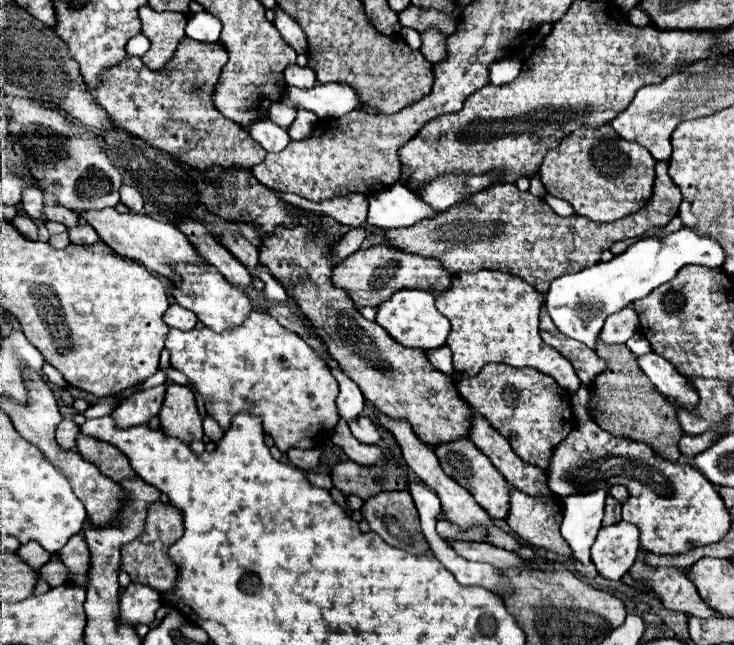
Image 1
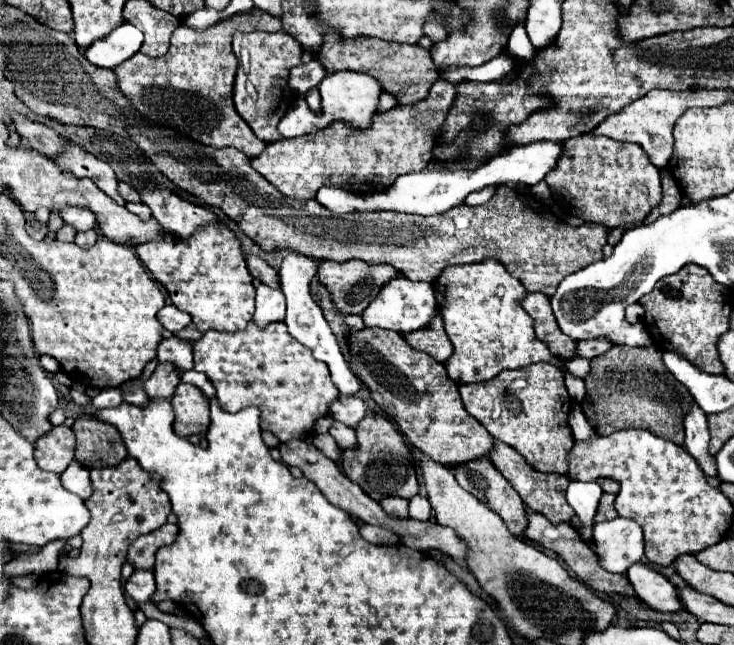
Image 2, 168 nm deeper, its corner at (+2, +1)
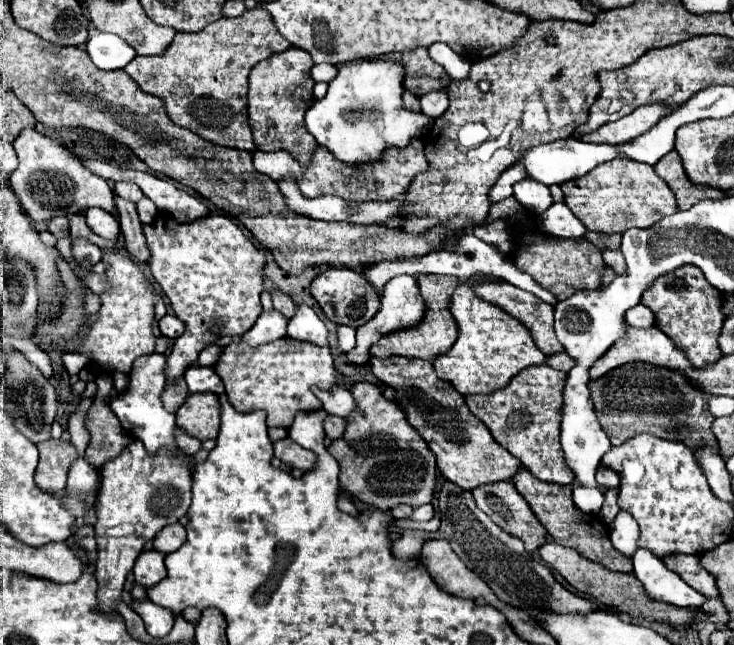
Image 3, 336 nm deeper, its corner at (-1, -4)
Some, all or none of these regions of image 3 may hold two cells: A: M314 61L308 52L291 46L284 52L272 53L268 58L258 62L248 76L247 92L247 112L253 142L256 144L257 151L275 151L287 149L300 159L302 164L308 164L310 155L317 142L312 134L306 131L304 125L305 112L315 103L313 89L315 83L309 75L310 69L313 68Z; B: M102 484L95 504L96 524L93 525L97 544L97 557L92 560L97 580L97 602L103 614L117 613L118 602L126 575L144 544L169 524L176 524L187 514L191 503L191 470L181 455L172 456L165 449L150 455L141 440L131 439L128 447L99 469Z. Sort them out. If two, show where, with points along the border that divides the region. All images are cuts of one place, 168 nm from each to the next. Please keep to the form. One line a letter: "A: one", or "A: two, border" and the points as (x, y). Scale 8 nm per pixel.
A: one
B: one

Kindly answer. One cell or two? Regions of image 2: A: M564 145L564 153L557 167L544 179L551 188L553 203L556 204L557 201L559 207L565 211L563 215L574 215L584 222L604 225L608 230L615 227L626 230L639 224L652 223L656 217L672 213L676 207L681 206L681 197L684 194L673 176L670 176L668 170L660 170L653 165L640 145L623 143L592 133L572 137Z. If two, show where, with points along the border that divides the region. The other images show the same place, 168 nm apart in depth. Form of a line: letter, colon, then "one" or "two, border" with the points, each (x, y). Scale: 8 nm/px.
A: two, border (660, 170), (662, 197), (658, 205), (643, 219), (644, 223)

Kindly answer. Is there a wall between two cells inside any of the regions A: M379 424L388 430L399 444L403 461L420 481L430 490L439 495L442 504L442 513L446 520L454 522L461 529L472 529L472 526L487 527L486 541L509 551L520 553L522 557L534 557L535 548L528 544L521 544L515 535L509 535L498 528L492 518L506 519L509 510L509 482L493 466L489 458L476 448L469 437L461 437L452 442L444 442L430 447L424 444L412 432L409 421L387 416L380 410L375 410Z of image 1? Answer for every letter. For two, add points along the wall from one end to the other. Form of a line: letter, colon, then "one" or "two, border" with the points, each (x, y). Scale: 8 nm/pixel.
A: two, border (432, 447), (431, 449), (440, 467), (492, 517)

